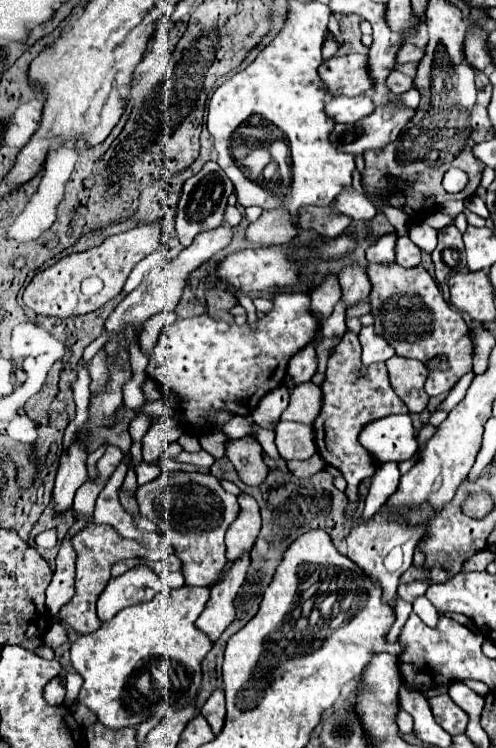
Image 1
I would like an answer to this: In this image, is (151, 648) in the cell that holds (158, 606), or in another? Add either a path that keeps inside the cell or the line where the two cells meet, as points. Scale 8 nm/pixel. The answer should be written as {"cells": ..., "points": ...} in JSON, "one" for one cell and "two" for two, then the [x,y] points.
{"cells":"one","points":[[161,627]]}

